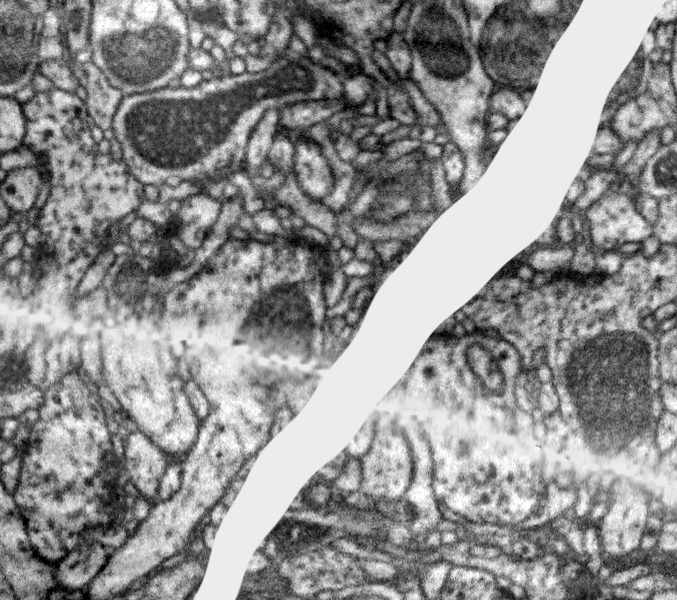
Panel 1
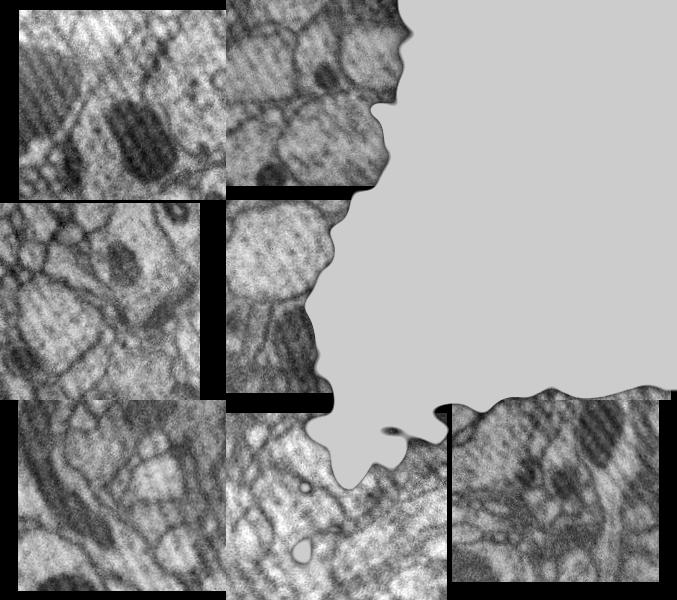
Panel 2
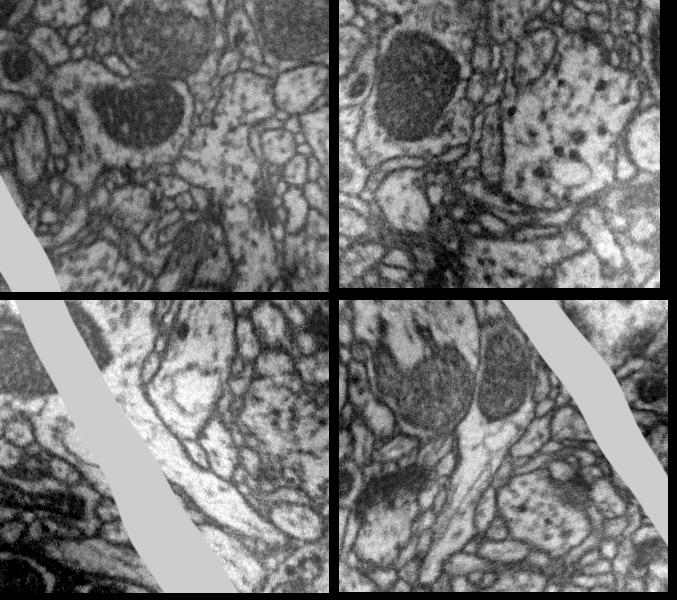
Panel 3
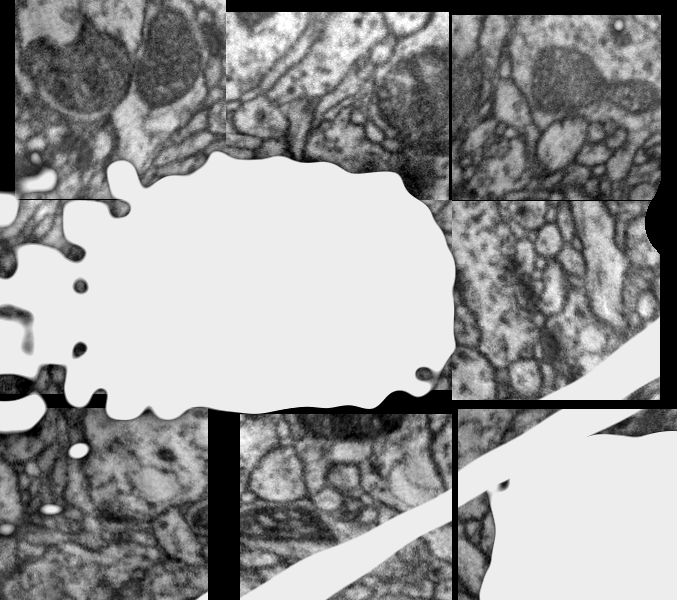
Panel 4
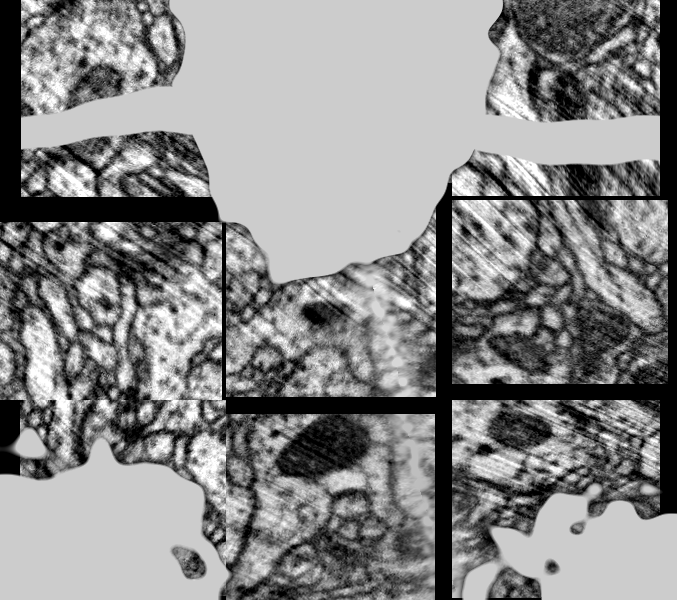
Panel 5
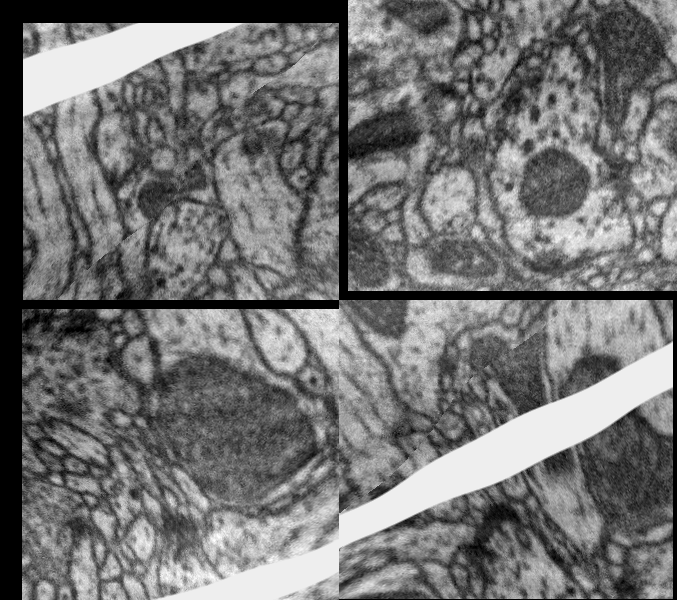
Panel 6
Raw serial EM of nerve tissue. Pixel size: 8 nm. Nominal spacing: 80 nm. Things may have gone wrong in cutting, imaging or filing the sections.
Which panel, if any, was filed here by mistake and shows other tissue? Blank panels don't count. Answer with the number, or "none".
2

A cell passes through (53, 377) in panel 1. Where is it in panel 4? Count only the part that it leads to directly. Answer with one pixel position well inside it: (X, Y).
(524, 377)

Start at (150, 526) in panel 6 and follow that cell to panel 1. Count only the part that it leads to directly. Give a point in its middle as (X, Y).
(21, 187)

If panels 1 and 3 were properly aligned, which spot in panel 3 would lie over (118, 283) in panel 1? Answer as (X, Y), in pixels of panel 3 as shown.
(202, 248)

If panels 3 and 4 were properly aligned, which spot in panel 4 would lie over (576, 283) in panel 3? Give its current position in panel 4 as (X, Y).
(165, 586)

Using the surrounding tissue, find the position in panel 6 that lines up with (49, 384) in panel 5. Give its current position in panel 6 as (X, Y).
(86, 584)

